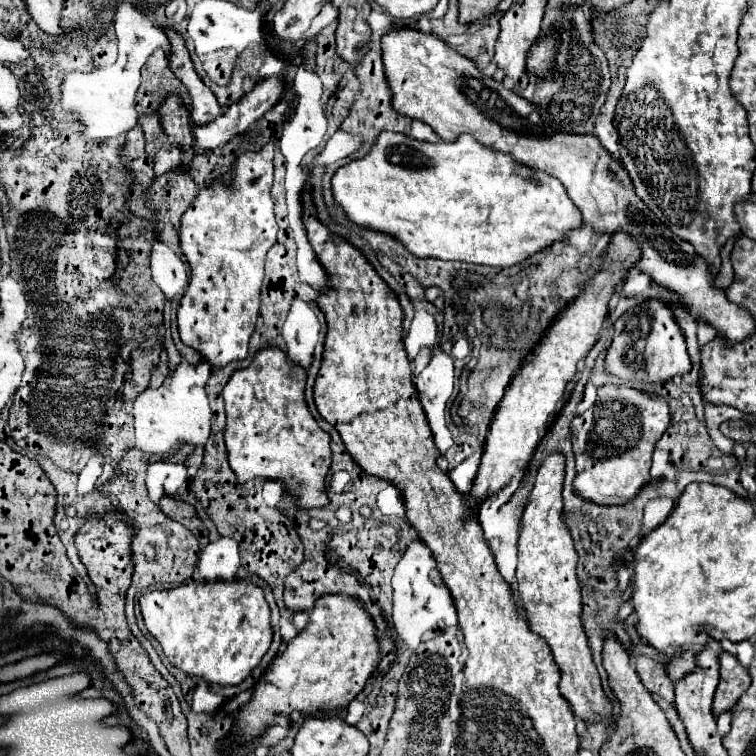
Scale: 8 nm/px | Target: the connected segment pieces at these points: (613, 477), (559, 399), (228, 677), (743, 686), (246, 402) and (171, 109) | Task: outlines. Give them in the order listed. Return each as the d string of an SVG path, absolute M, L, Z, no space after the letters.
M607 383L597 391L593 409L571 423L571 443L577 461L575 493L595 505L625 505L649 483L655 443L669 427L669 407L663 397L641 393L627 385Z
M615 233L607 251L605 251L605 265L595 277L581 289L581 293L567 305L563 317L559 317L547 337L539 341L539 345L533 349L533 353L527 357L521 371L511 381L501 407L495 415L495 421L491 425L491 431L485 439L485 449L481 457L481 465L471 489L471 499L475 505L489 499L491 495L505 489L511 479L521 473L527 463L531 461L541 435L539 431L547 429L547 421L551 415L555 415L563 405L565 385L575 375L577 363L585 359L587 351L595 345L597 335L603 327L603 319L607 315L607 303L615 291L615 287L621 283L623 275L637 263L641 257L639 245L627 235L627 233Z
M213 581L213 583L187 583L169 591L149 591L139 599L141 615L147 631L159 641L165 657L171 665L181 669L187 675L203 677L213 685L239 685L267 653L273 629L269 619L269 605L263 597L263 591L249 581Z
M721 653L719 659L719 673L721 673L721 681L717 685L715 691L715 699L713 699L713 715L719 717L725 711L731 711L739 697L749 689L749 673L743 669L743 665L737 661L737 657L729 655L729 653Z
M279 347L259 349L247 369L235 371L223 389L225 411L227 411L227 427L225 427L225 445L229 453L229 465L237 475L239 483L247 483L255 477L267 477L283 481L287 491L297 497L299 505L305 509L327 505L325 495L325 477L331 465L331 437L325 433L305 403L305 369L301 365L293 365L285 351Z
M169 95L159 109L159 115L161 115L161 125L167 135L173 135L183 147L193 145L193 135L189 129L189 113L181 105L179 97Z

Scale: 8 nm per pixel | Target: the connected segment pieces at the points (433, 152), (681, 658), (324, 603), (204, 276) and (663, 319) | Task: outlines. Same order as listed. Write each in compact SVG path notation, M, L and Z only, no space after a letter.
M379 133L377 141L373 143L371 151L365 157L353 159L347 165L343 165L335 171L335 175L331 179L331 185L333 185L335 203L339 203L345 209L347 219L353 225L397 237L397 241L401 241L401 245L405 245L405 249L409 249L409 253L413 253L415 257L435 257L435 259L445 259L445 261L465 261L465 263L491 265L491 267L511 267L515 263L525 261L529 255L533 255L533 253L537 253L537 251L541 251L541 249L545 249L545 247L549 247L557 241L567 239L569 229L581 227L581 215L579 215L577 207L571 203L571 199L567 197L565 187L561 185L561 181L557 181L557 179L553 179L551 175L545 175L545 173L535 173L533 169L515 163L513 157L509 157L509 155L485 149L481 143L477 143L467 133L463 133L455 141L439 141L439 143L417 141L417 139L413 139L409 135L403 135L403 133Z
M691 651L691 655L677 655L673 657L673 661L667 667L667 673L673 681L679 681L681 677L685 677L685 673L689 673L689 669L693 669L697 661L697 651Z
M349 595L321 597L321 601L317 601L315 609L311 611L307 627L287 643L287 649L283 651L283 655L271 661L267 671L257 681L249 703L245 703L237 711L235 715L237 725L233 725L233 737L229 737L229 747L239 747L237 737L241 737L241 745L259 739L269 727L277 725L277 715L289 717L293 711L311 715L317 711L345 709L363 689L371 673L377 669L377 663L379 663L379 647L375 639L375 625L369 613L361 607L361 603Z
M267 143L255 151L239 151L233 159L231 175L217 177L213 185L207 185L197 193L193 205L181 217L181 251L189 261L191 279L189 287L179 303L177 321L181 341L197 349L211 367L223 367L235 359L247 357L247 343L259 317L259 293L263 285L265 255L275 243L277 221L273 215L273 151L275 143Z
M649 299L615 321L613 343L607 349L605 371L619 377L621 381L639 381L639 383L665 383L675 375L685 375L691 371L691 361L685 349L685 339L677 323L673 321L671 311L659 299Z

